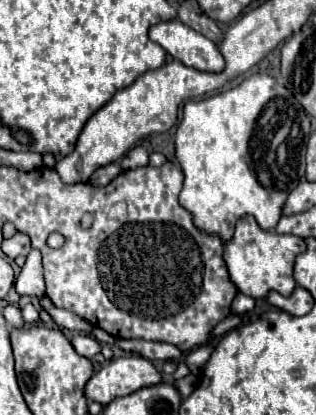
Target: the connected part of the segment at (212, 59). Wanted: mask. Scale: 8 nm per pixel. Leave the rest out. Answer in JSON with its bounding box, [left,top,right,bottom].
[149,19,225,73]

